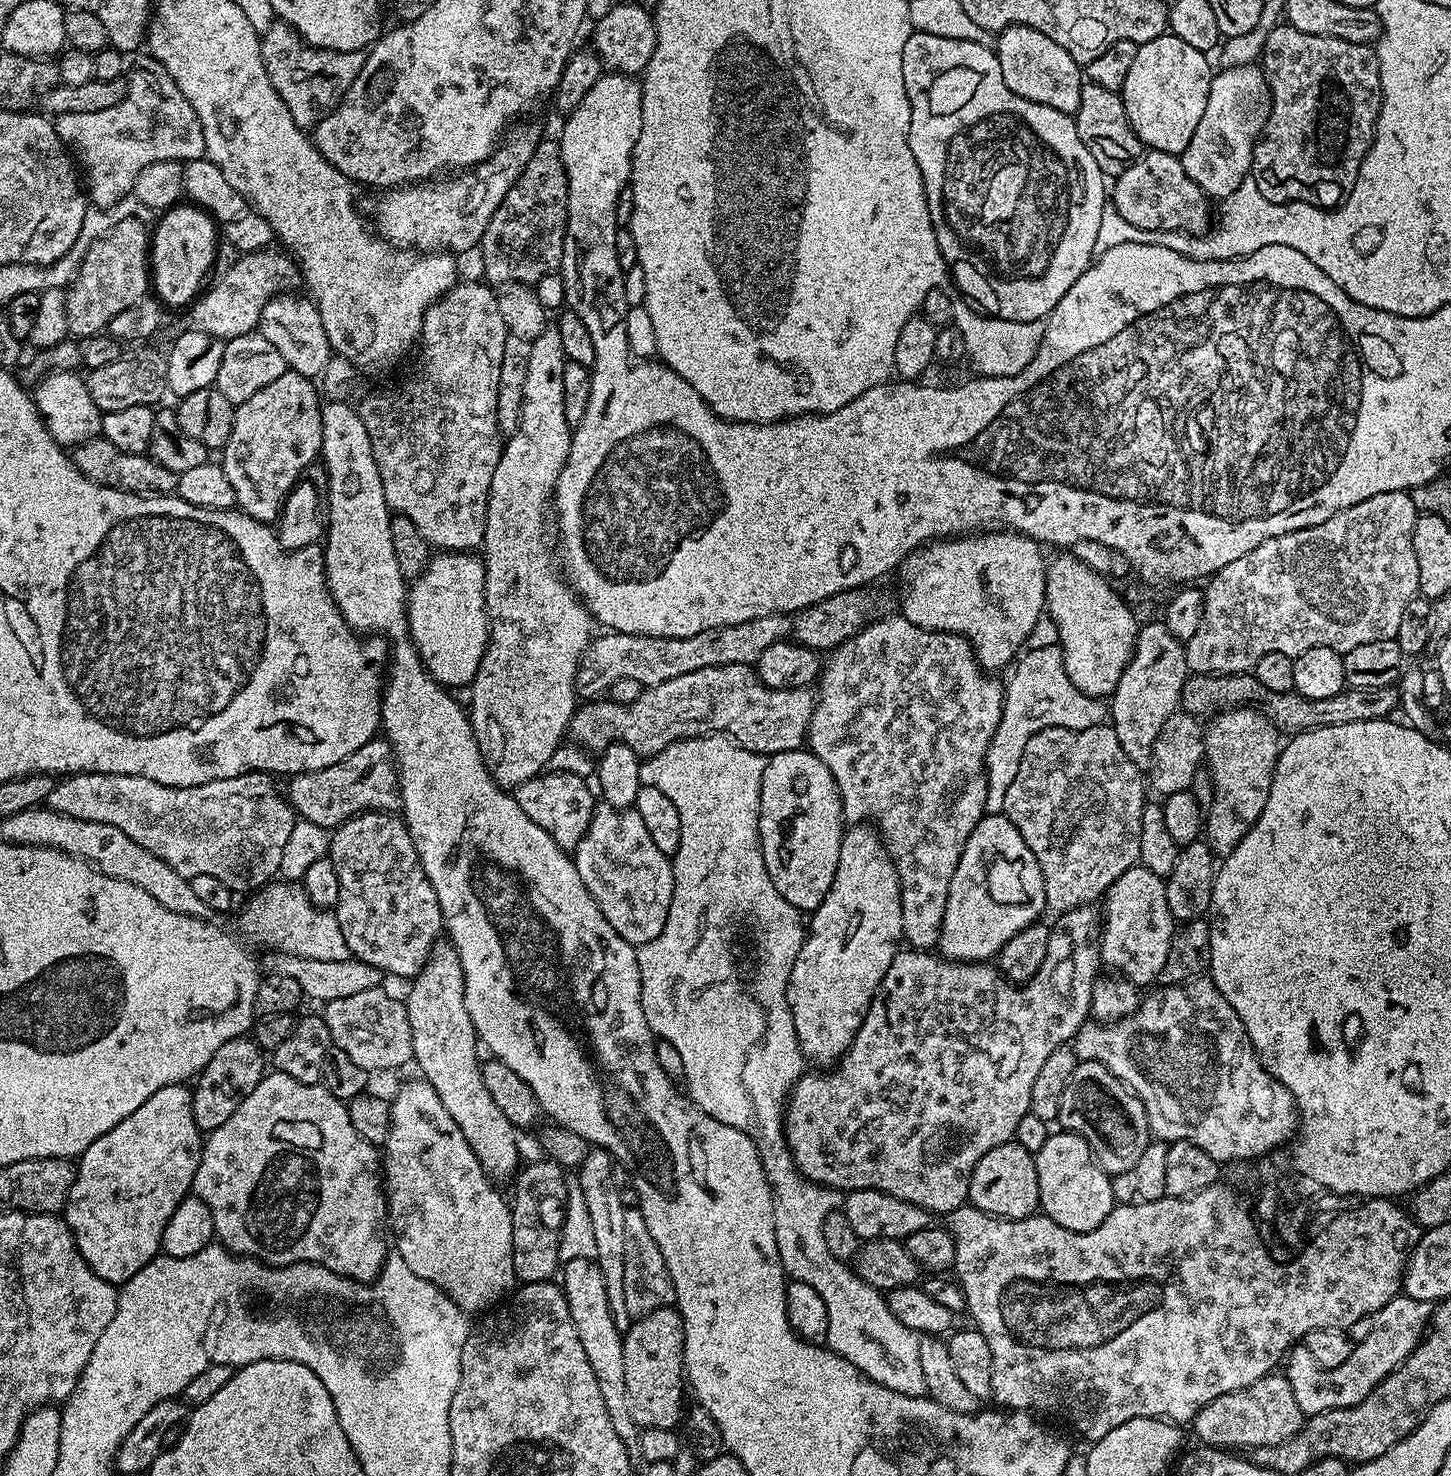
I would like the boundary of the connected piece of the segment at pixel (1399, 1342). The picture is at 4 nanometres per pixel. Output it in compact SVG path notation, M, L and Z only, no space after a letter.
M1398 1295L1386 1306L1382 1306L1373 1316L1371 1333L1362 1341L1353 1343L1350 1358L1342 1362L1342 1366L1323 1368L1314 1362L1310 1350L1296 1346L1289 1351L1282 1364L1282 1375L1290 1382L1290 1390L1294 1390L1294 1399L1298 1402L1298 1410L1302 1410L1305 1417L1317 1416L1330 1410L1342 1410L1350 1406L1358 1406L1372 1393L1378 1382L1385 1380L1389 1374L1401 1364L1413 1350L1420 1345L1422 1337L1432 1319L1433 1305L1426 1300L1415 1300L1406 1295Z

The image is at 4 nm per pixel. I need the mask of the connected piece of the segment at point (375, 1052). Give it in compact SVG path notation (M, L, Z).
M383 987L371 988L362 990L362 994L353 994L351 998L334 998L327 1001L322 1009L333 1045L346 1050L346 1054L350 1054L350 1058L354 1058L354 1062L358 1062L358 1066L365 1068L369 1074L388 1072L391 1068L400 1068L404 1063L412 1060L410 1018L405 1001L403 999L395 1000L390 993L384 991Z

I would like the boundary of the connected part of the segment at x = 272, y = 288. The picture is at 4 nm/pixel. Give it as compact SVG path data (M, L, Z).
M269 246L262 252L249 252L239 257L233 268L224 272L224 277L205 291L187 309L187 327L194 332L205 332L217 336L222 341L230 341L247 332L257 331L260 315L268 300L287 293L298 284L298 269L295 259L287 251L275 252Z

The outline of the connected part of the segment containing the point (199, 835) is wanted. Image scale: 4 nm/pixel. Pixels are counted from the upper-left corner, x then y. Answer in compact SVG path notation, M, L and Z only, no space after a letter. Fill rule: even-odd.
M81 772L61 780L64 780L61 784L60 781L53 783L46 801L47 807L53 808L55 812L70 814L70 818L118 826L122 834L134 838L138 846L146 846L150 854L162 858L162 862L178 870L182 878L191 881L198 874L210 874L210 878L218 878L218 882L236 894L259 890L279 873L282 850L286 850L290 830L294 830L298 819L281 789L280 792L276 789L272 781L275 779L266 772L247 772L234 778L211 780L189 788L162 786L162 782L150 782L150 778L145 776L101 772Z

